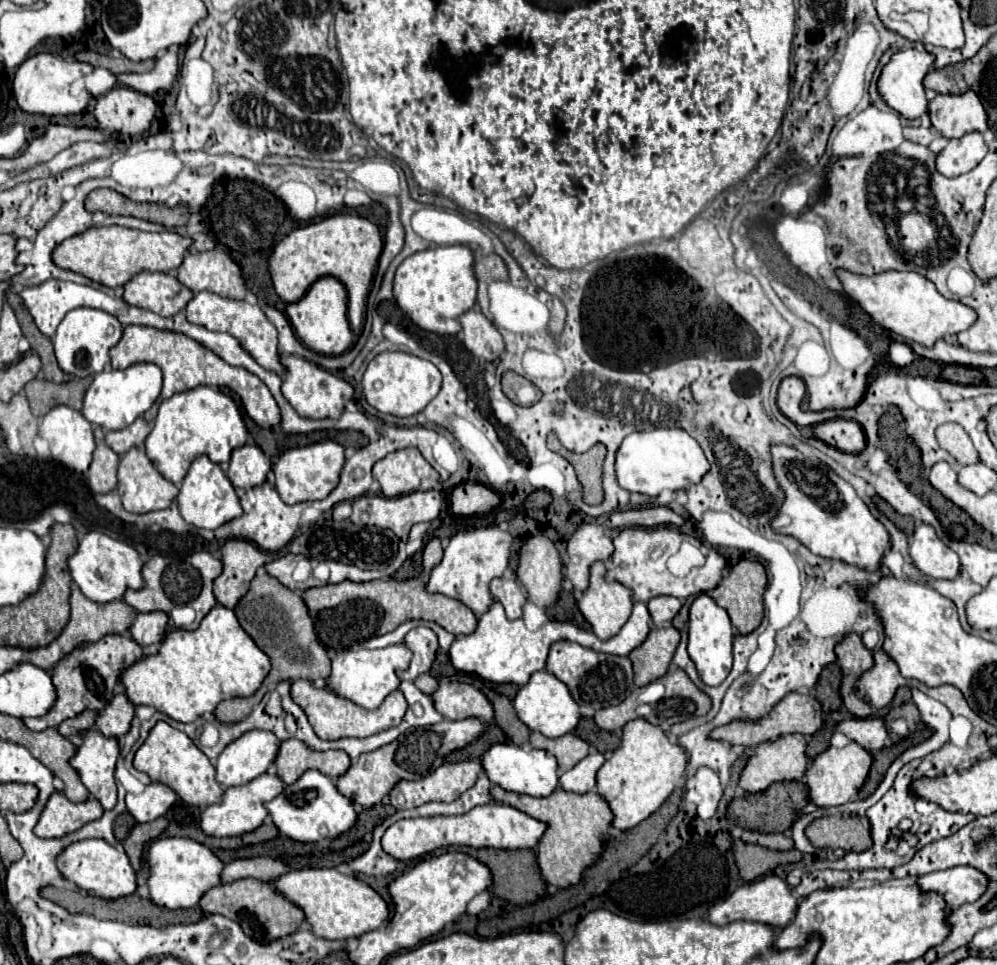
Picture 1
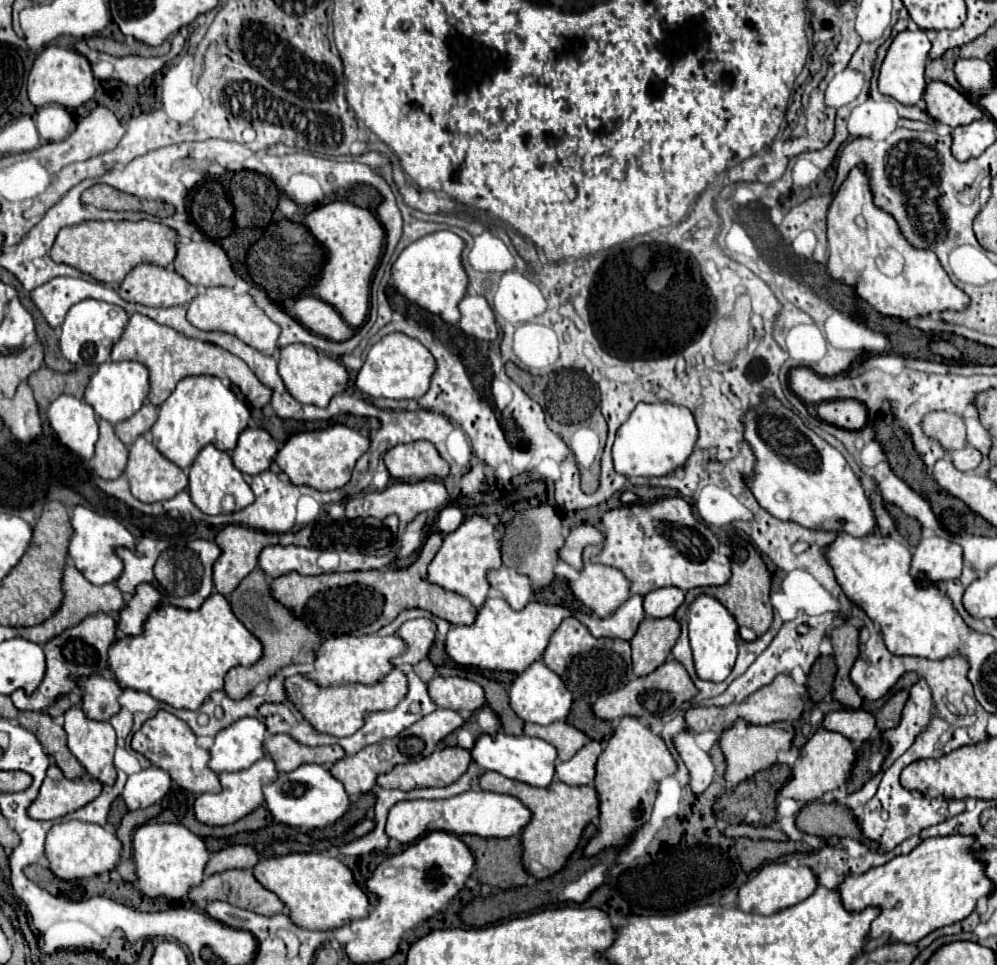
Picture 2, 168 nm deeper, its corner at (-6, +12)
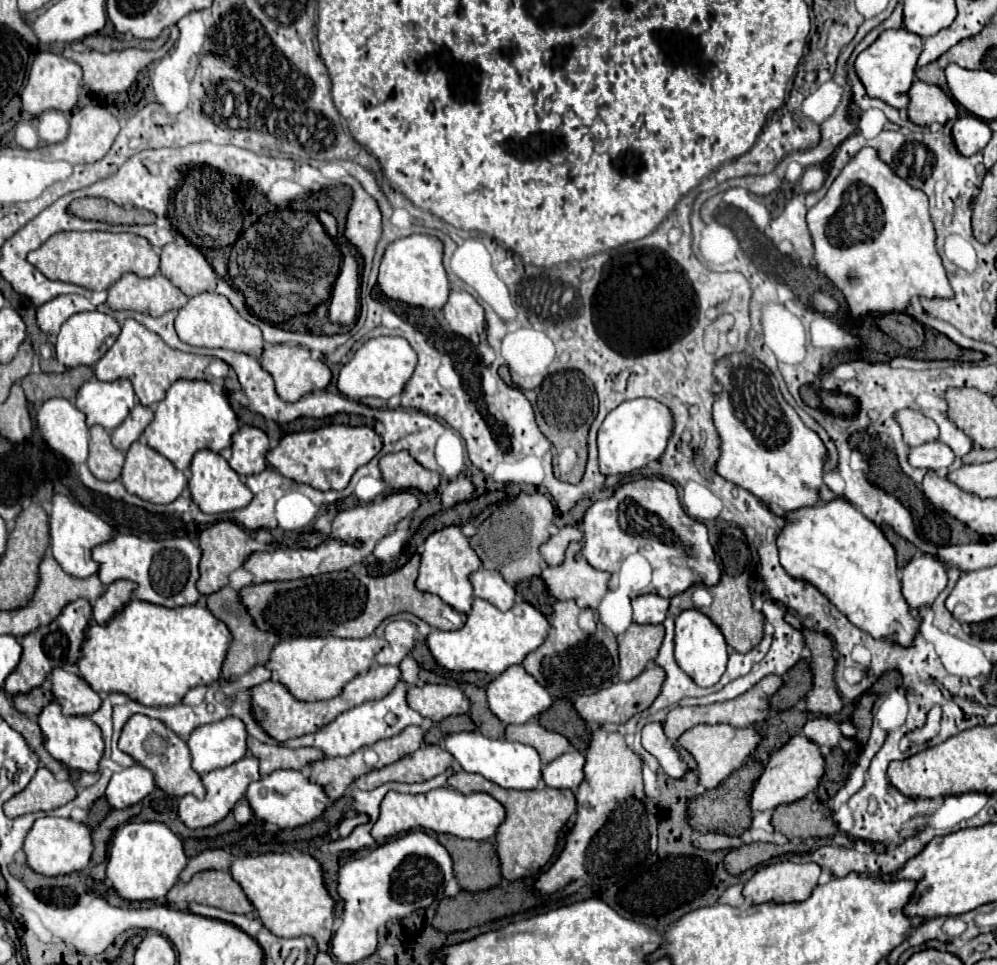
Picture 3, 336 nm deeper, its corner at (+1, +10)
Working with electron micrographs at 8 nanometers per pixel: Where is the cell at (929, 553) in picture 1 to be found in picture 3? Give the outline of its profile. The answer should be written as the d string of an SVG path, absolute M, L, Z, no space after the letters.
M930 554L916 556L902 568L902 594L910 608L916 610L922 604L932 604L946 588L946 582L946 566Z

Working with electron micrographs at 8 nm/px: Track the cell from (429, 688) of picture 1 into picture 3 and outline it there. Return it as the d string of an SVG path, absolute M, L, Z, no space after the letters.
M406 656L400 664L398 664L400 672L402 672L402 680L412 686L412 684L418 684L418 672L420 672L420 666L418 662L412 658L412 656Z

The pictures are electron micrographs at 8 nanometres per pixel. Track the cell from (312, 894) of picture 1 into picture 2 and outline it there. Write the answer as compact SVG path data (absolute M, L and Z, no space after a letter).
M327 850L310 853L289 853L287 856L259 860L253 868L257 882L279 896L289 918L299 928L333 930L357 918L367 916L369 900L363 888L353 882L351 870Z

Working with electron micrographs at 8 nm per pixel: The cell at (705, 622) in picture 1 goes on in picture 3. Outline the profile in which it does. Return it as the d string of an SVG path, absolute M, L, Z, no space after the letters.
M690 608L684 610L678 618L676 618L676 662L678 666L698 684L698 686L714 686L720 676L726 670L726 662L728 662L728 644L720 632L720 628L700 610Z

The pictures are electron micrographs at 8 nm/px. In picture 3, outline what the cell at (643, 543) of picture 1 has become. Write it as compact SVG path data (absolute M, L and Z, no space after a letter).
M640 478L640 480L632 480L624 486L620 486L612 498L606 500L598 500L594 502L584 516L584 550L580 552L580 556L584 556L588 560L590 566L598 568L598 570L606 570L610 572L610 590L618 588L618 570L620 564L626 556L630 554L642 554L650 566L652 566L652 582L640 590L640 594L658 594L658 596L666 596L672 598L692 586L706 586L712 588L716 586L716 582L720 582L721 568L716 564L715 551L710 544L708 530L702 522L690 518L680 500L678 500L678 492L676 488L660 478Z

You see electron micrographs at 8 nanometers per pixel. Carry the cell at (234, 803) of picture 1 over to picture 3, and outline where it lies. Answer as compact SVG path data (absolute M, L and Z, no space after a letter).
M246 756L240 762L228 766L228 768L220 768L220 770L212 770L208 774L202 776L202 782L206 786L206 798L198 800L196 796L184 796L180 800L180 810L178 816L180 820L188 826L188 828L206 828L206 826L214 826L216 822L224 820L228 816L228 812L234 808L234 804L238 800L244 798L244 790L248 788L250 782L258 780L258 758L256 756Z

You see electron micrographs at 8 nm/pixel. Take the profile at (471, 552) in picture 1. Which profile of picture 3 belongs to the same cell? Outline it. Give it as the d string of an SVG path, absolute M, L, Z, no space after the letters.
M448 526L448 528L442 528L426 538L416 586L422 592L430 592L430 594L440 596L446 604L450 604L458 612L468 614L472 610L472 602L474 602L470 574L476 572L478 568L482 568L482 562L480 562L478 554L472 550L470 540L462 534L462 528Z

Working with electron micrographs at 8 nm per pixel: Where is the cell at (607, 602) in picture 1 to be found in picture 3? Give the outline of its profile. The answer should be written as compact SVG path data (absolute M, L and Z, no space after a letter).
M572 542L566 550L564 562L556 568L544 568L542 578L556 600L574 600L580 608L596 610L608 592L610 574L592 568L584 558L576 560L580 550L582 544Z

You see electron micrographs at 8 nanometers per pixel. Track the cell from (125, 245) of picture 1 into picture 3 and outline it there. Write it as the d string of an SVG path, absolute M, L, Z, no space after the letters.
M58 232L38 250L32 250L28 254L28 262L50 280L74 282L88 290L108 290L126 272L148 278L160 270L160 256L152 248L150 240L130 232Z

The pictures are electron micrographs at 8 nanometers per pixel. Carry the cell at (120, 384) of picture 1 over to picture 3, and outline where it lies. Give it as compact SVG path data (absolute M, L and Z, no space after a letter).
M92 378L78 390L76 406L86 414L86 424L100 424L108 430L120 426L136 404L132 382L126 378L114 382L102 382Z

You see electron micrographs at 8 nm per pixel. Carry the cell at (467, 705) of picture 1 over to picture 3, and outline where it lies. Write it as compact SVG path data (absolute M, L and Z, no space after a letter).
M424 684L408 688L408 704L422 716L440 722L448 716L466 714L470 702L466 694L456 686L446 684Z

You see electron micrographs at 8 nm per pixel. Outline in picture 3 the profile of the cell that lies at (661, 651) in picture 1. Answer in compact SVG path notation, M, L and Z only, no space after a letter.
M630 624L628 630L618 636L620 644L620 680L632 680L640 676L648 662L658 654L660 642L664 638L662 624Z

